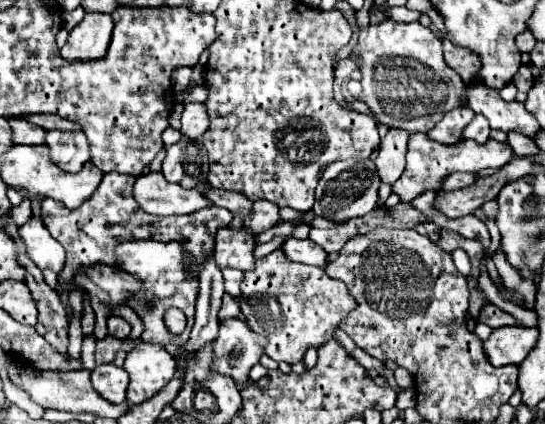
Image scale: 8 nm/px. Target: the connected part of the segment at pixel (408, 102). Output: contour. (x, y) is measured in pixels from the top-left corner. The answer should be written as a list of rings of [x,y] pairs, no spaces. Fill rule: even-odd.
[[[386,20],[378,26],[368,26],[368,30],[360,32],[352,58],[362,70],[364,92],[358,98],[370,106],[380,124],[408,132],[428,132],[448,110],[462,104],[466,82],[446,66],[442,40],[418,22],[396,24]]]

